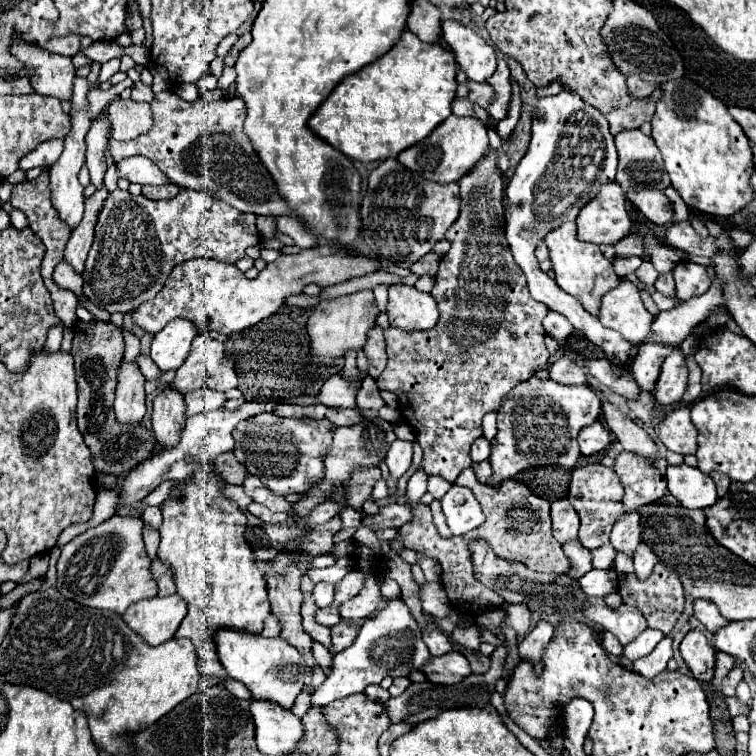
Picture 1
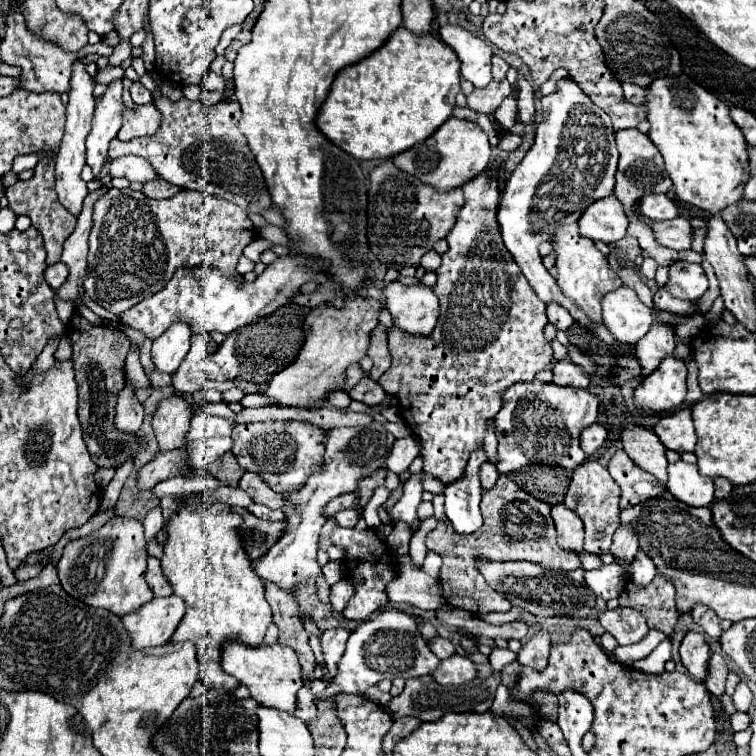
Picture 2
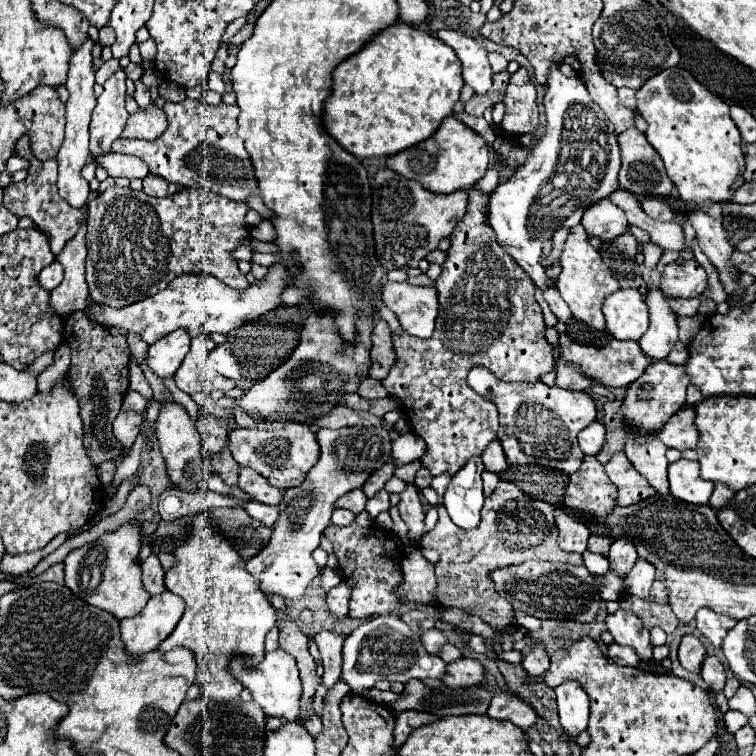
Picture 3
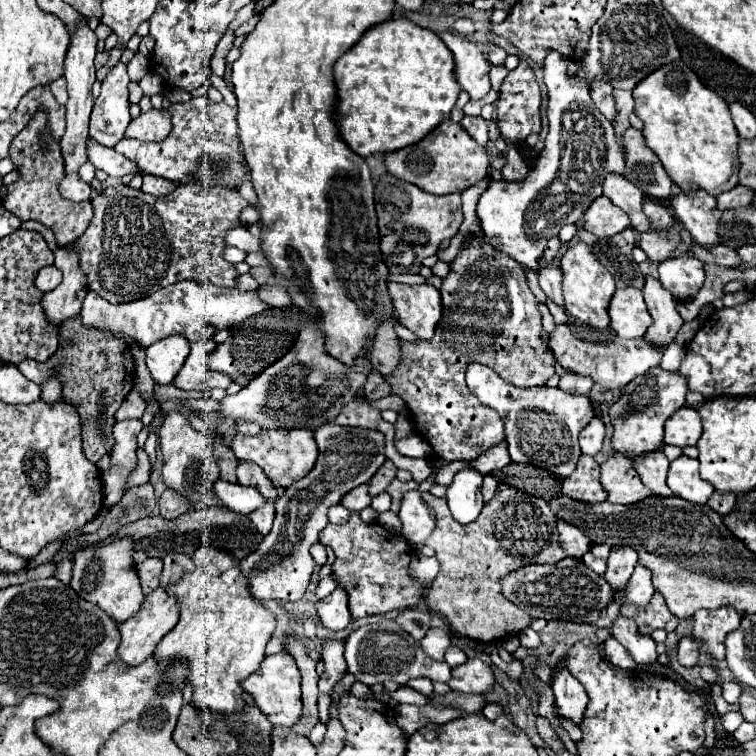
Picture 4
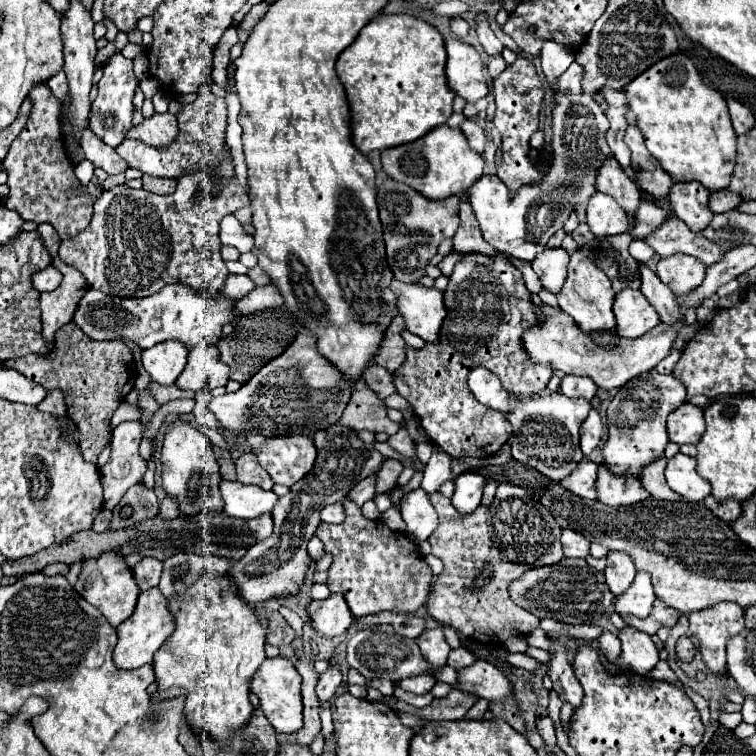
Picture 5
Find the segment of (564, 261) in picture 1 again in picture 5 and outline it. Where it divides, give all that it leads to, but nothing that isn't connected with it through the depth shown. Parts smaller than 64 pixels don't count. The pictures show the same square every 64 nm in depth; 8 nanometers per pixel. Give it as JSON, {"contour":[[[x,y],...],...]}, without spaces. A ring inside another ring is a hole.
{"contour":[[[580,252],[570,254],[568,278],[556,296],[558,296],[560,308],[564,312],[568,312],[586,334],[592,334],[598,330],[608,330],[608,328],[616,326],[616,318],[612,314],[612,302],[614,302],[612,284],[608,280],[608,276],[592,260],[588,260]]]}

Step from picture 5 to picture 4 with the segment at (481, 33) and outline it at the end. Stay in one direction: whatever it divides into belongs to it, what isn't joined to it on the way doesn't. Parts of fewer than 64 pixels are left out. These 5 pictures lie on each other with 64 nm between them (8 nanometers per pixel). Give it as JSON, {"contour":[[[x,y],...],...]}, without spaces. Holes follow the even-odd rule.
{"contour":[[[490,42],[490,44],[486,44],[486,46],[488,46],[488,60],[490,60],[492,64],[504,64],[506,52],[504,52],[498,44],[494,44],[494,42]]]}

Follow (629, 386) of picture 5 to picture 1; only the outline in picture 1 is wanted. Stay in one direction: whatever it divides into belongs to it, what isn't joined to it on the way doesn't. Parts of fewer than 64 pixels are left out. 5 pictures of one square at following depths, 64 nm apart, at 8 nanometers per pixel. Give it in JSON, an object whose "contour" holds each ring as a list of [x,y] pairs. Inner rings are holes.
{"contour":[[[676,348],[670,356],[666,356],[658,380],[654,384],[654,390],[650,392],[650,398],[662,406],[680,404],[682,394],[686,392],[686,380],[688,380],[688,370],[684,354]]]}

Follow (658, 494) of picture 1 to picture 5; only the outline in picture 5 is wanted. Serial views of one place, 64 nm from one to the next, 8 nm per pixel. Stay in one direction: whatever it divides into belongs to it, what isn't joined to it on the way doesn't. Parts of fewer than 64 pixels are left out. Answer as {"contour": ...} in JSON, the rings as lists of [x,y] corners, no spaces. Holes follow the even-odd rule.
{"contour":[[[600,466],[598,470],[596,490],[598,490],[598,500],[606,506],[628,506],[648,498],[648,492],[644,490],[644,486],[638,482],[636,476],[630,474],[616,476],[604,466]]]}

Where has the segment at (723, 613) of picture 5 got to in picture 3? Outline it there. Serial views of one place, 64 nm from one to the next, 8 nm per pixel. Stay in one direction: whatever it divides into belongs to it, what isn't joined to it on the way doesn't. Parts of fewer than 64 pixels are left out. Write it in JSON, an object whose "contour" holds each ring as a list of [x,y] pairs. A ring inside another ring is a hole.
{"contour":[[[700,608],[696,612],[696,622],[698,622],[698,632],[706,636],[706,640],[714,646],[714,650],[722,648],[726,632],[738,624],[736,618],[730,618],[728,614],[714,614],[712,610],[706,608]]]}

